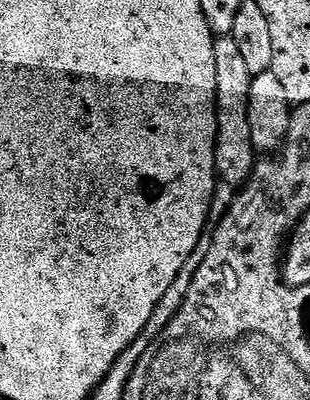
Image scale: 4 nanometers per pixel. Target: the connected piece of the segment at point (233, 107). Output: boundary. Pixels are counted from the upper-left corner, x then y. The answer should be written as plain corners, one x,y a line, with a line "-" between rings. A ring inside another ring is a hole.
230,35
217,38
214,57
217,70
215,169
223,184
240,187
247,182
256,162
248,117
249,87
253,75
243,62
238,43

